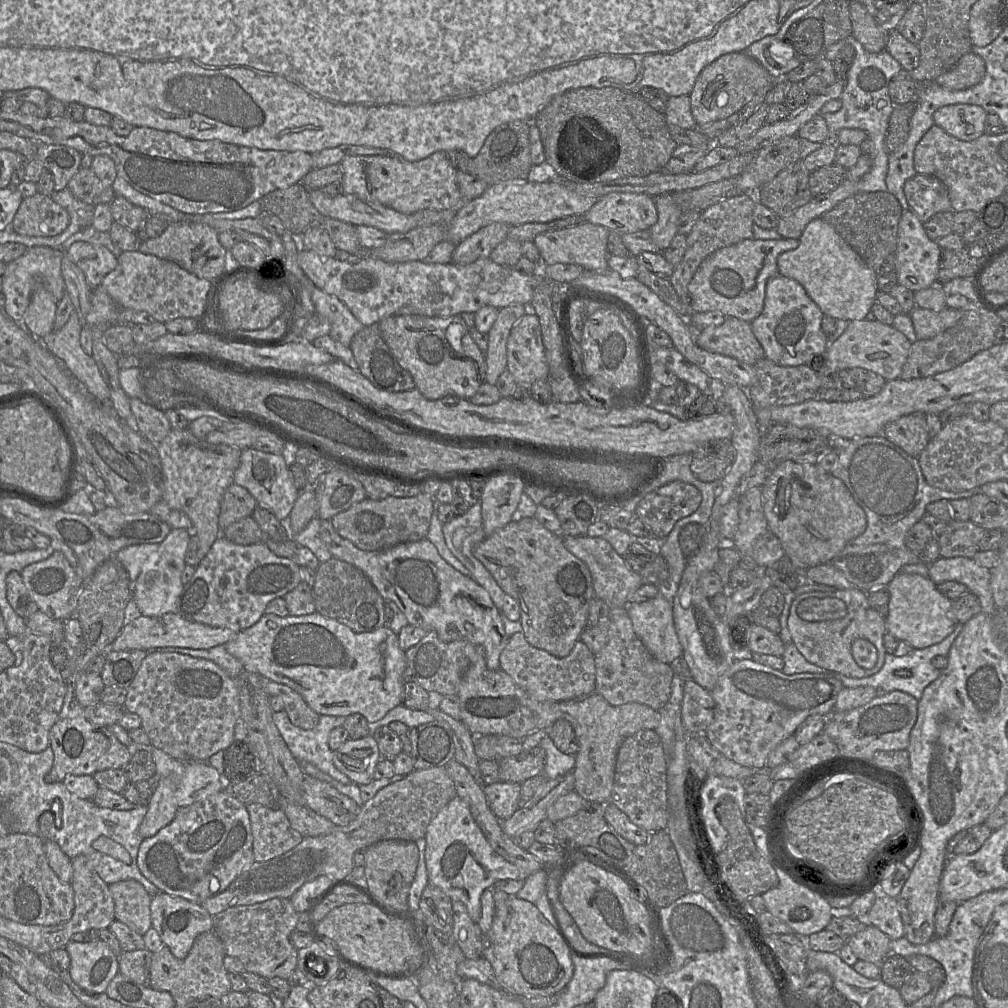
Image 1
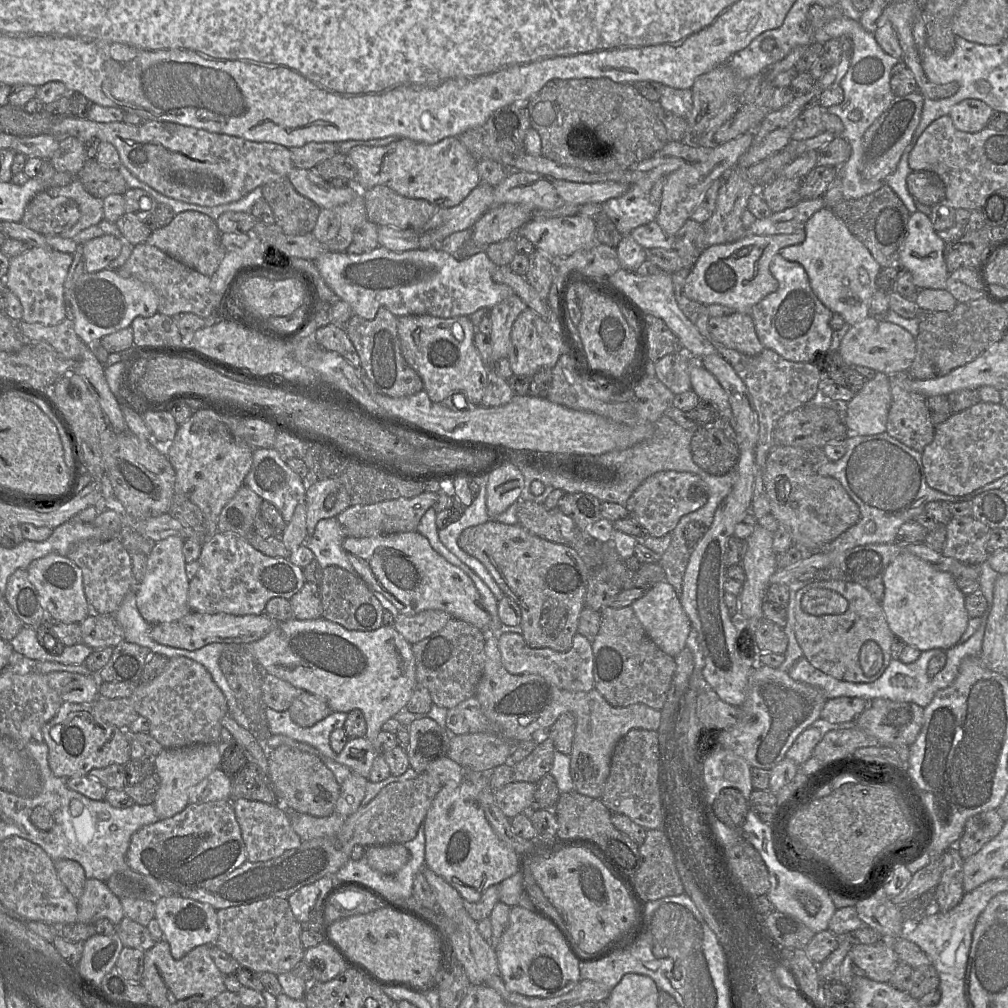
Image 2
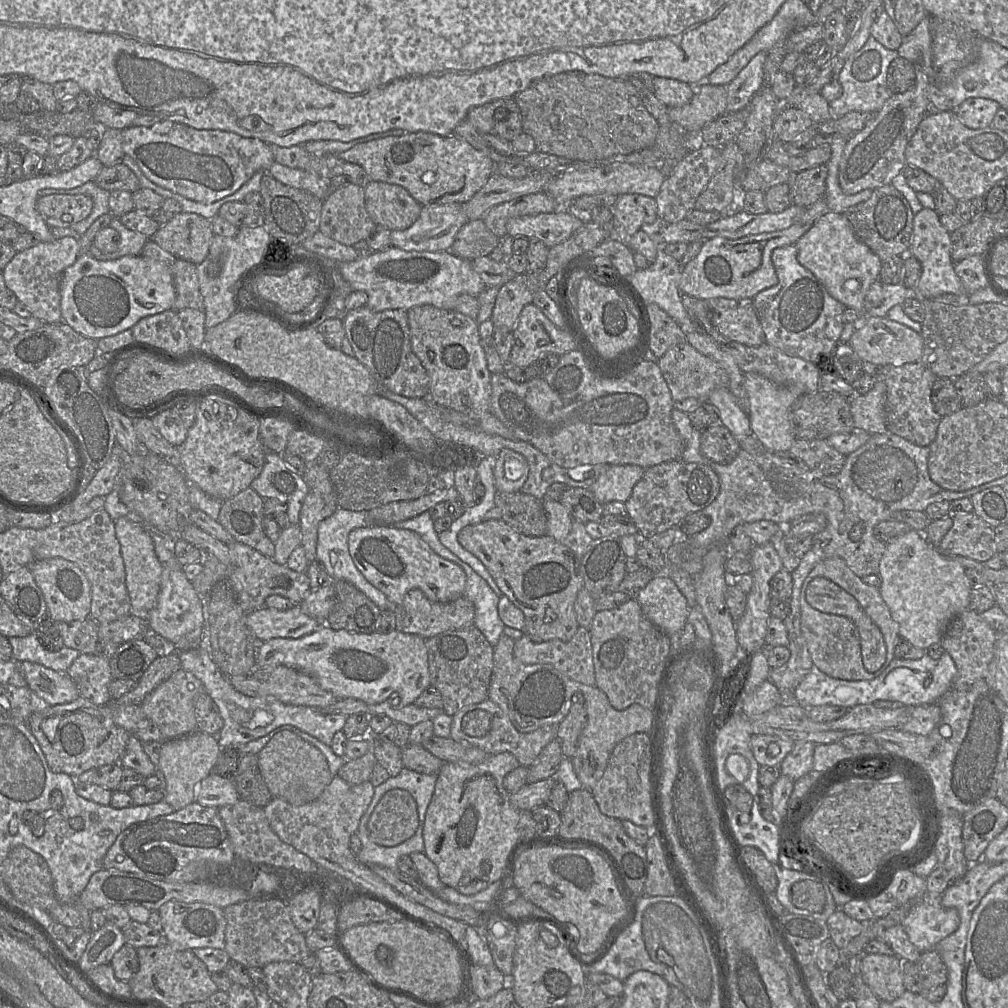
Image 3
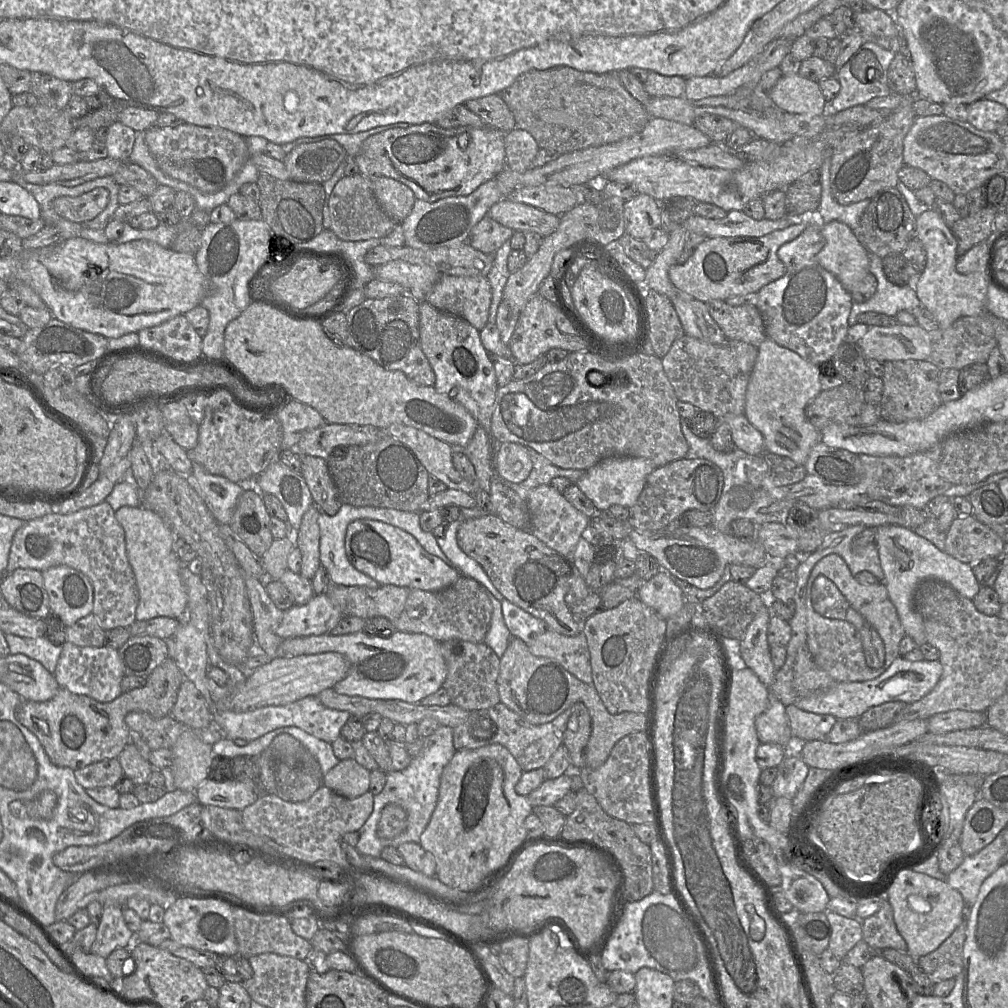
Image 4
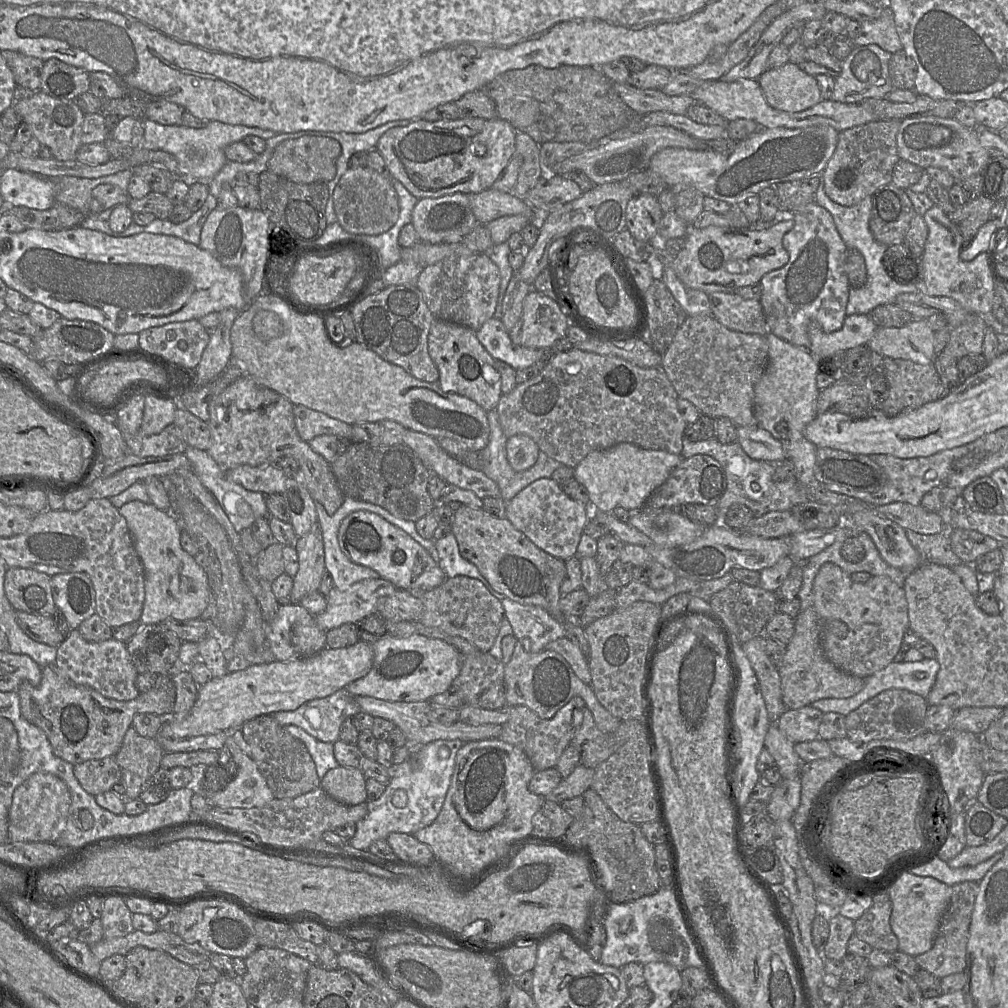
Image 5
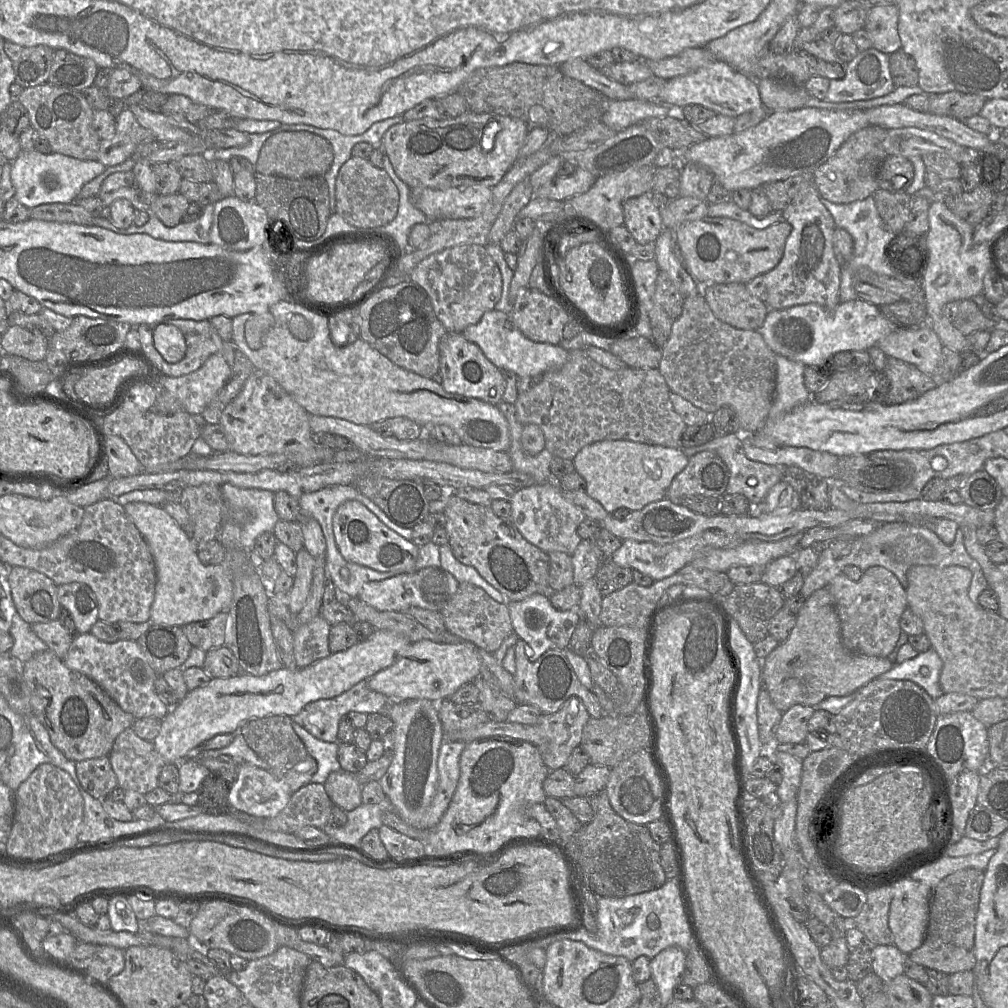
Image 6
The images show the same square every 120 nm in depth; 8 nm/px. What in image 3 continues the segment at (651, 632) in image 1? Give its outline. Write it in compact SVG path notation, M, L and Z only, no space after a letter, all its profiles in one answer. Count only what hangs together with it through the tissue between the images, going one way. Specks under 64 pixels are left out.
M664 572L656 574L635 599L643 614L668 637L687 622L690 613L687 600Z

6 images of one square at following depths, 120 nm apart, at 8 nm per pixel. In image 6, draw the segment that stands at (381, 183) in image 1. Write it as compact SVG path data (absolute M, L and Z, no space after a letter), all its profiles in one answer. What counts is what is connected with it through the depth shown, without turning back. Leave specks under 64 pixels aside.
M468 111L447 119L421 118L399 122L385 132L380 145L397 176L410 188L447 189L478 185L492 188L517 161L528 131L528 125L519 118Z

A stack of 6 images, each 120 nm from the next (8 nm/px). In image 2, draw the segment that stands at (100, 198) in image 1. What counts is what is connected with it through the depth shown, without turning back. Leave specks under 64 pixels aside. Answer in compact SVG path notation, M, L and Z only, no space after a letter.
M88 159L77 175L85 190L92 196L104 199L111 194L123 195L128 185L118 169L109 169L95 159Z

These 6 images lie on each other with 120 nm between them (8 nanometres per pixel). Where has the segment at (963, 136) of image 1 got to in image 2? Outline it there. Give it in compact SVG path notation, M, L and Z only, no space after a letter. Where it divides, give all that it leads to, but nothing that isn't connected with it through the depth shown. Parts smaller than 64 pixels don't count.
M966 99L952 107L949 116L956 129L966 133L977 133L988 126L994 110L976 99Z

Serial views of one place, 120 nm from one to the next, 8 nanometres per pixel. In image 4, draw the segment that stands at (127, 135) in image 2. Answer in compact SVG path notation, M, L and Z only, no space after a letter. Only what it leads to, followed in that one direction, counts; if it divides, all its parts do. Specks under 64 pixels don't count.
M189 123L150 127L145 130L145 142L164 173L205 193L217 193L226 188L250 158L245 137L221 127Z

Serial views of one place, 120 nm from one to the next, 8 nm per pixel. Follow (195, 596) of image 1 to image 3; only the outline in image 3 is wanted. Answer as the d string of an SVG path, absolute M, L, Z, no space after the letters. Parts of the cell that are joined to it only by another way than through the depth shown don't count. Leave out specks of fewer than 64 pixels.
M234 541L227 544L231 554L231 565L224 565L214 555L202 552L203 570L192 580L192 584L201 595L209 593L211 588L221 580L227 580L232 587L236 599L247 613L265 607L265 601L270 595L281 595L295 604L300 604L311 590L310 578L307 572L297 572L287 564L280 565L250 546Z

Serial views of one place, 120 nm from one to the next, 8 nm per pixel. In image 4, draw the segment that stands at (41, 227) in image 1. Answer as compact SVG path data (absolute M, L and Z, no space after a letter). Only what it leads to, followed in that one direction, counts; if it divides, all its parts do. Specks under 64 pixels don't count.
M97 187L76 197L58 197L53 201L53 207L61 217L72 222L83 223L92 220L100 214L108 202L108 190Z

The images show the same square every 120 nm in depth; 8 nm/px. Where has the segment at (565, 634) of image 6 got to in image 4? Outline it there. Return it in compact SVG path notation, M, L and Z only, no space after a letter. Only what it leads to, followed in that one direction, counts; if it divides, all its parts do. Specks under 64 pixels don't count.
M505 598L500 602L504 622L512 637L527 643L547 631L547 626L541 619L534 617Z

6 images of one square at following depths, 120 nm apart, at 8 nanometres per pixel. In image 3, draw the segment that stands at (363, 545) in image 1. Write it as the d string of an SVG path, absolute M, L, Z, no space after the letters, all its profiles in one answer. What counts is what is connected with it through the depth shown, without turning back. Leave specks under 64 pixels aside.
M455 487L444 488L413 499L394 501L386 505L369 510L374 525L393 525L396 522L414 518L428 511L440 502L459 499L459 493Z

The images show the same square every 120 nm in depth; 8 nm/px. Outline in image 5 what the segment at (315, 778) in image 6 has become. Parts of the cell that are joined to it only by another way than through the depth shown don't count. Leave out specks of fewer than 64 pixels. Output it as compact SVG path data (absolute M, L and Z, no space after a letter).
M292 724L286 725L284 728L288 733L299 739L305 745L315 763L317 775L320 780L328 770L340 766L334 757L333 743L322 742L308 734L302 728Z

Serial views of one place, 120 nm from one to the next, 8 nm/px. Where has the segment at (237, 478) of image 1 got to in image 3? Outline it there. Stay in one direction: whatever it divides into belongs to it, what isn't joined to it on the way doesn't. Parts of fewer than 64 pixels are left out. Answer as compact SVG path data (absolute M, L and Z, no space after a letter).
M268 451L261 473L250 487L262 498L276 498L286 506L290 524L299 524L300 510L310 488L305 479L287 466L281 454Z

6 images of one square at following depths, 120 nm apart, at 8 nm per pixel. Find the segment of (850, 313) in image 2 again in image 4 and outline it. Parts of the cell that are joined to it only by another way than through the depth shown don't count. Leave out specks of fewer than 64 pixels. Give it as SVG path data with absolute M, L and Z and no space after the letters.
M843 222L821 225L824 246L817 255L819 264L833 274L843 288L851 293L869 271L869 253L853 230Z

